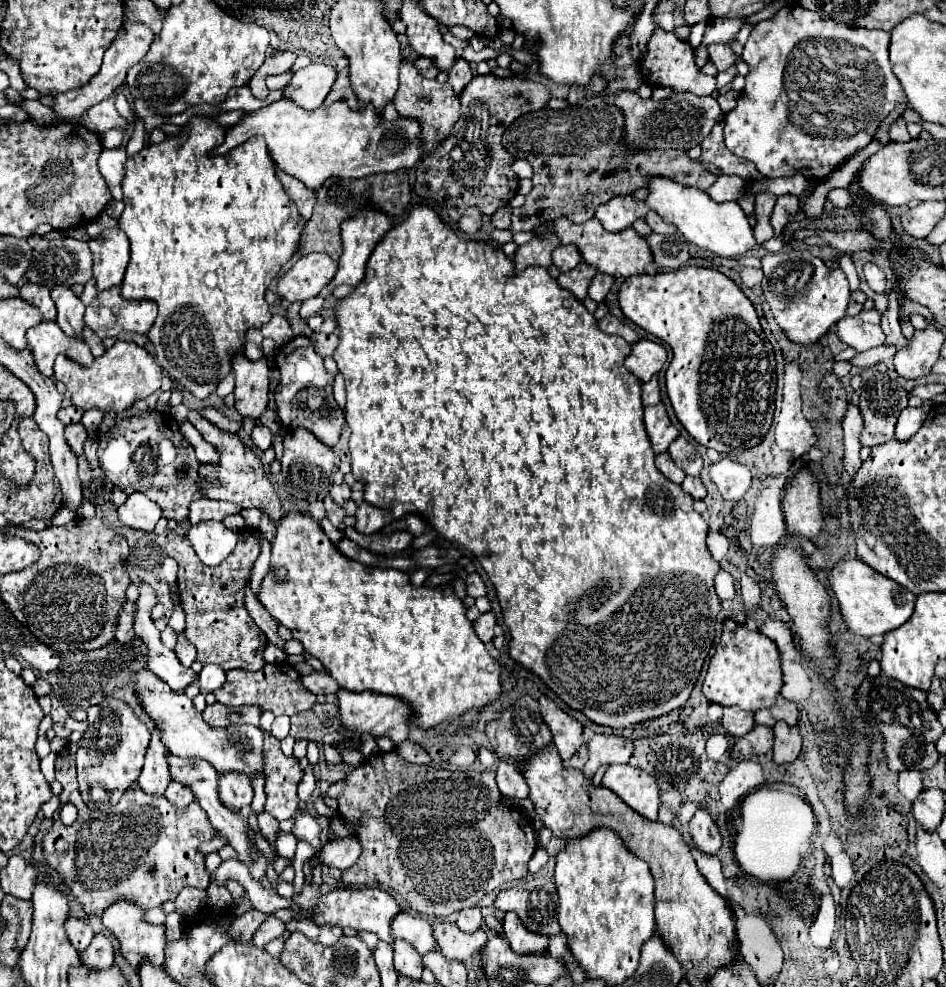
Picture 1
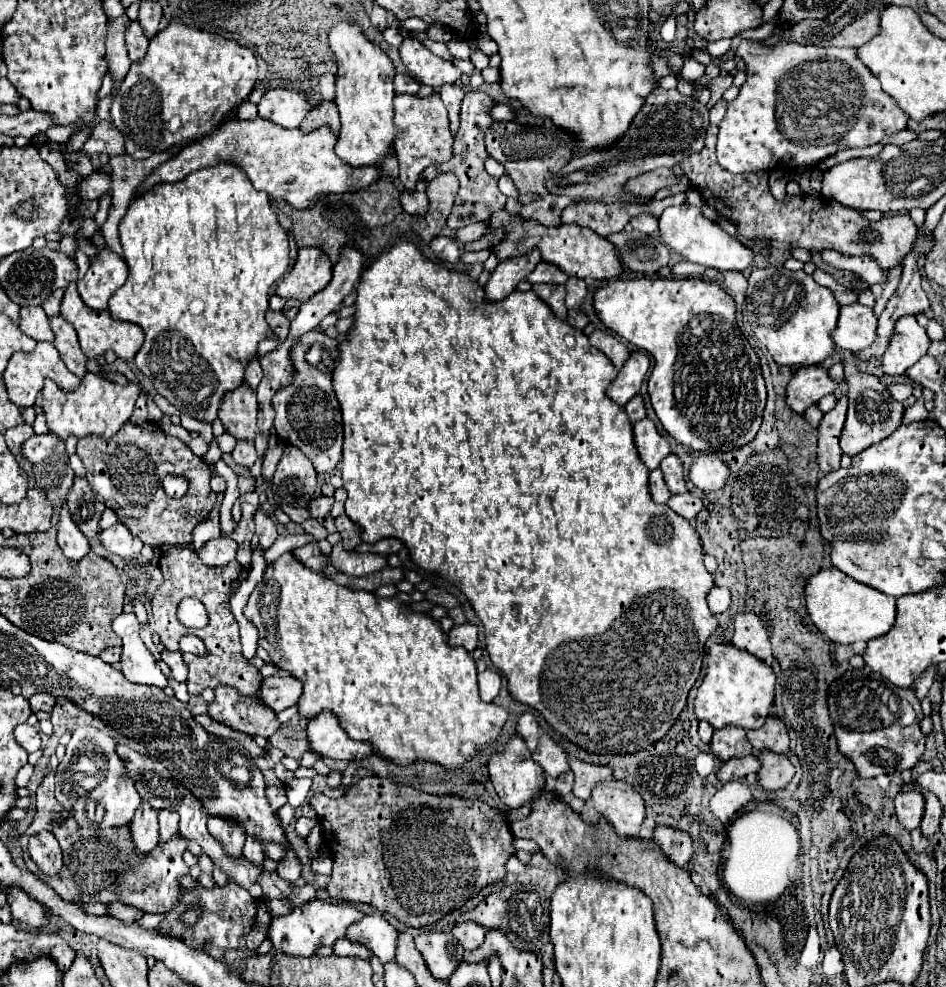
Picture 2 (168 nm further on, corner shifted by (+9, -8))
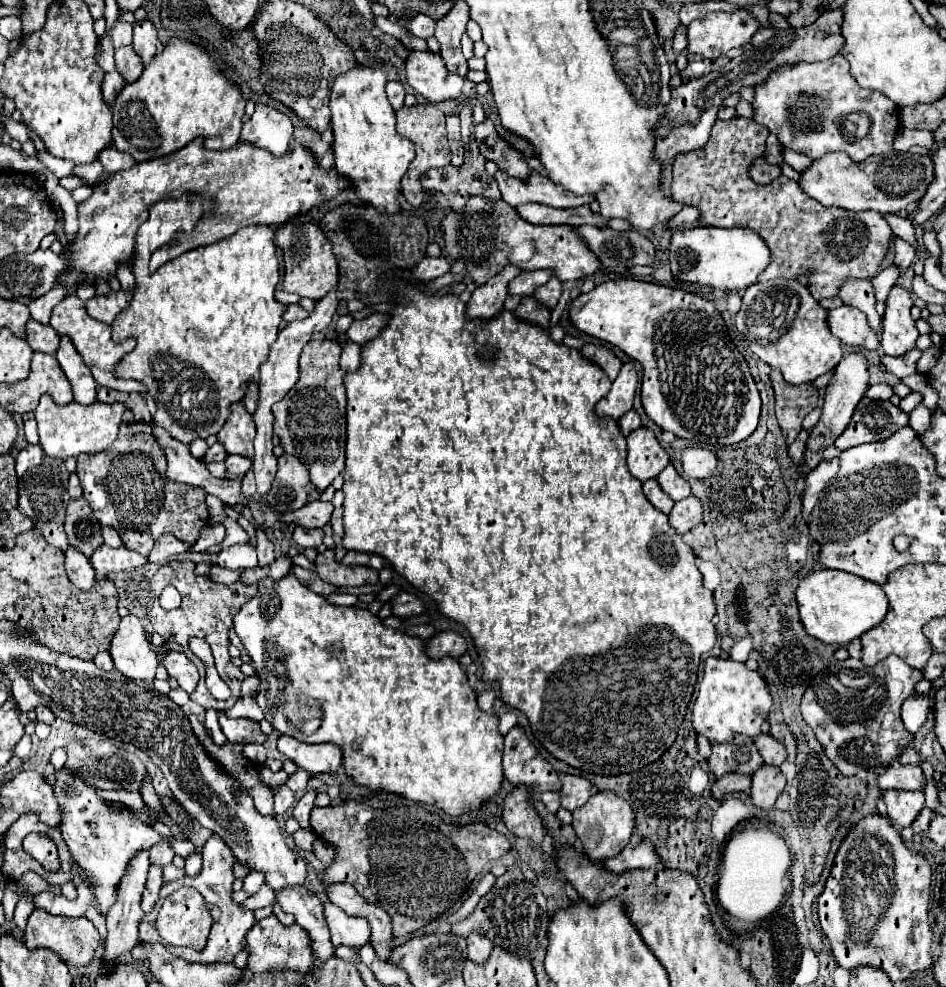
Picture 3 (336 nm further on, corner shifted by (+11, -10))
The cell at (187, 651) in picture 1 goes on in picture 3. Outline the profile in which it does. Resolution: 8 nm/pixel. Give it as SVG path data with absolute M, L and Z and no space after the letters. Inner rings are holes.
M167 651L165 657L163 657L163 665L165 665L167 673L177 679L177 683L179 683L181 689L185 689L187 693L195 691L197 681L199 681L197 667L183 653L179 653L179 651Z

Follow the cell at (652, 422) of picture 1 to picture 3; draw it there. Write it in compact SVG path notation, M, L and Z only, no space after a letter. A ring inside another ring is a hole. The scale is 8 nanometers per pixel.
M639 427L627 437L627 453L629 471L639 481L657 477L669 463L667 451L659 445L655 433L649 427Z

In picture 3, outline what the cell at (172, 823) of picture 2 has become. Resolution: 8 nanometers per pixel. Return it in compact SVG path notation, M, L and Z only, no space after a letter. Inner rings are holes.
M169 837L163 839L163 843L155 843L155 847L149 849L149 861L155 863L155 865L169 865L173 863L173 849L169 845Z

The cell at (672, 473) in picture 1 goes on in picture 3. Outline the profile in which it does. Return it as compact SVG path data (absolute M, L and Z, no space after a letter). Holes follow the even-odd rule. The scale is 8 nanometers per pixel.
M647 479L647 481L643 483L643 493L645 493L645 497L647 497L659 511L663 511L663 513L669 513L669 511L671 511L673 501L663 493L663 489L659 487L659 483L657 483L655 479Z

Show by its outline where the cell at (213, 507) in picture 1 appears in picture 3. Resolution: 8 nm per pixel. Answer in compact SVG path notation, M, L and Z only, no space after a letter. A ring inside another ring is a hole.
M208 524L201 529L198 540L189 552L203 552L209 547L222 542L225 535L226 530L222 524Z

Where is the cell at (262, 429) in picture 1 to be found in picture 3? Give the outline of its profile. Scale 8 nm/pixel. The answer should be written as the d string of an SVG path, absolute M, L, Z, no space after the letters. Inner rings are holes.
M227 455L225 467L227 467L227 473L243 477L251 469L251 459L247 459L243 455Z

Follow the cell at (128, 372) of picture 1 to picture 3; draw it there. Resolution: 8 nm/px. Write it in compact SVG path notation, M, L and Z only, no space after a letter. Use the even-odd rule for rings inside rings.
M41 395L41 401L35 409L35 421L39 423L39 437L41 437L41 447L45 455L55 457L55 459L67 459L67 457L77 457L79 453L97 453L105 451L115 439L117 439L117 429L121 425L121 417L125 413L125 403L67 403L67 405L57 405L49 395Z

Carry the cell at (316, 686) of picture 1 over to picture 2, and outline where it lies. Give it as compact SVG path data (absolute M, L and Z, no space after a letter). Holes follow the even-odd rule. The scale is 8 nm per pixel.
M273 675L273 677L263 677L261 687L259 687L259 701L273 709L275 713L297 705L301 697L301 683L293 681L289 675Z

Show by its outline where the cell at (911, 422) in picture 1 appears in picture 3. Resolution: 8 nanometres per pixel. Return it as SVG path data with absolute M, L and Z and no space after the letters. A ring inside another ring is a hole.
M909 393L905 399L901 399L901 403L899 403L899 407L905 411L905 413L911 413L917 405L921 405L921 393Z

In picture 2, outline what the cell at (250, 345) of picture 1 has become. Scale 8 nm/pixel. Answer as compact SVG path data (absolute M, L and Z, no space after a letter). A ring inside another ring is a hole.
M253 359L253 361L247 365L247 369L245 369L245 383L247 383L251 389L257 389L261 377L263 377L261 365L259 365L257 359Z

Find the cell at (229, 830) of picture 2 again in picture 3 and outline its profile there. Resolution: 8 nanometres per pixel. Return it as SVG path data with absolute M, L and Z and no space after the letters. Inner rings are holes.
M211 835L203 847L201 873L197 877L183 877L183 879L177 879L177 881L163 885L159 902L155 908L160 908L169 893L173 893L175 889L185 885L185 887L195 887L203 895L203 899L205 899L205 903L213 915L213 927L211 927L211 933L207 937L205 949L197 951L191 947L171 947L173 955L179 955L181 959L187 959L193 963L219 963L219 961L227 963L227 961L233 961L241 949L245 949L245 945L247 945L245 935L257 923L257 919L255 919L255 913L251 909L241 909L241 903L233 901L233 881L235 881L233 865L235 865L235 855L231 855L231 849L227 847L227 843L223 843L223 839L219 839L219 835Z

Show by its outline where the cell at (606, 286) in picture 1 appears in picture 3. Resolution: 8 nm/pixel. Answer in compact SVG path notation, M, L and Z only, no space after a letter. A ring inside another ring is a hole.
M551 279L551 283L547 283L547 285L543 285L543 287L539 287L533 295L539 299L539 301L543 301L547 307L555 307L557 305L557 301L559 301L559 297L561 297L561 293L563 293L563 283L559 281L559 279Z

